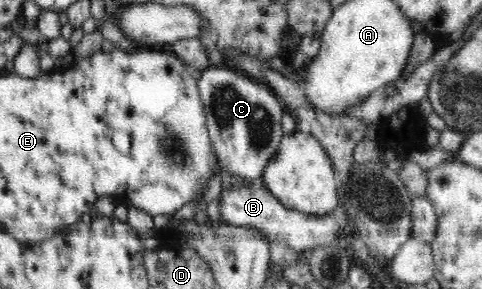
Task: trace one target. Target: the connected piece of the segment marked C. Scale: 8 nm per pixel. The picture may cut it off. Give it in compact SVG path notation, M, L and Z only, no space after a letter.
M211 64L202 70L198 90L220 171L228 171L252 183L260 182L265 166L277 155L284 136L280 99L267 84L222 64Z

